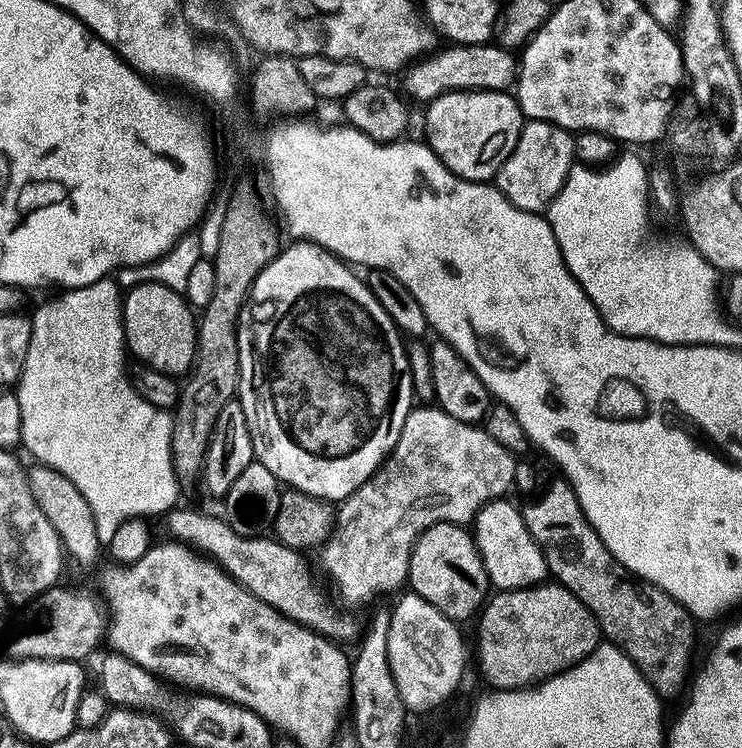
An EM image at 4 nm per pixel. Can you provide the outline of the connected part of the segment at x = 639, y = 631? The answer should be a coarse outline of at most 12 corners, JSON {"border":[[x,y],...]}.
{"border":[[567,480],[523,509],[551,579],[661,698],[694,618],[606,550]]}

